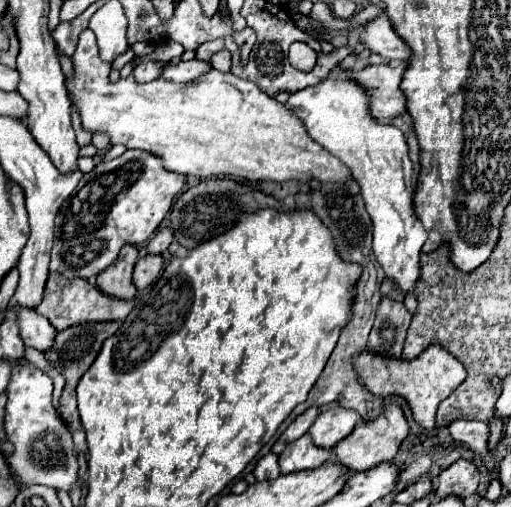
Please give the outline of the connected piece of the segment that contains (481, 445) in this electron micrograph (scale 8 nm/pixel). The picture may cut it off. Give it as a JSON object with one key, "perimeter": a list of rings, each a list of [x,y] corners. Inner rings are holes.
{"perimeter":[[[457,420],[449,424],[449,434],[453,436],[453,440],[461,440],[463,444],[467,444],[469,448],[473,448],[477,454],[483,456],[483,462],[489,470],[495,470],[491,464],[491,456],[487,450],[487,436],[485,436],[487,424],[483,422],[475,422],[475,420]]]}

